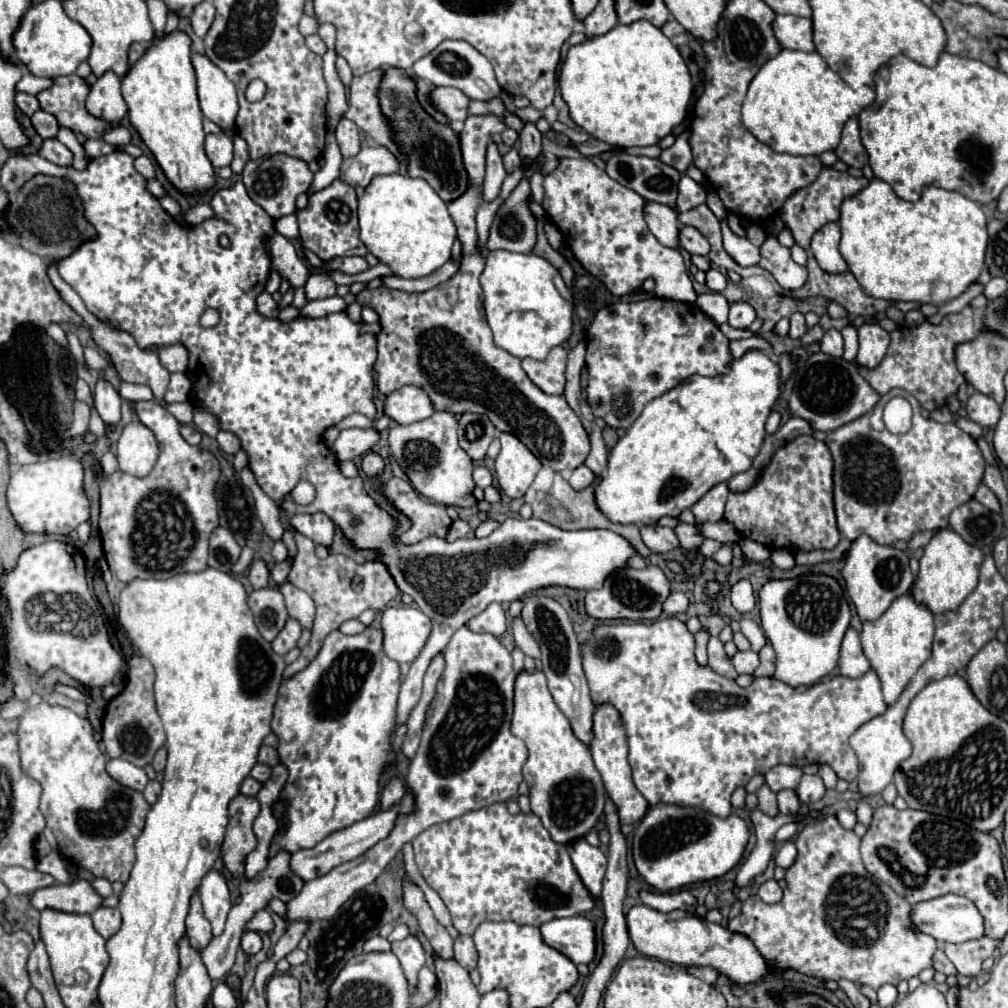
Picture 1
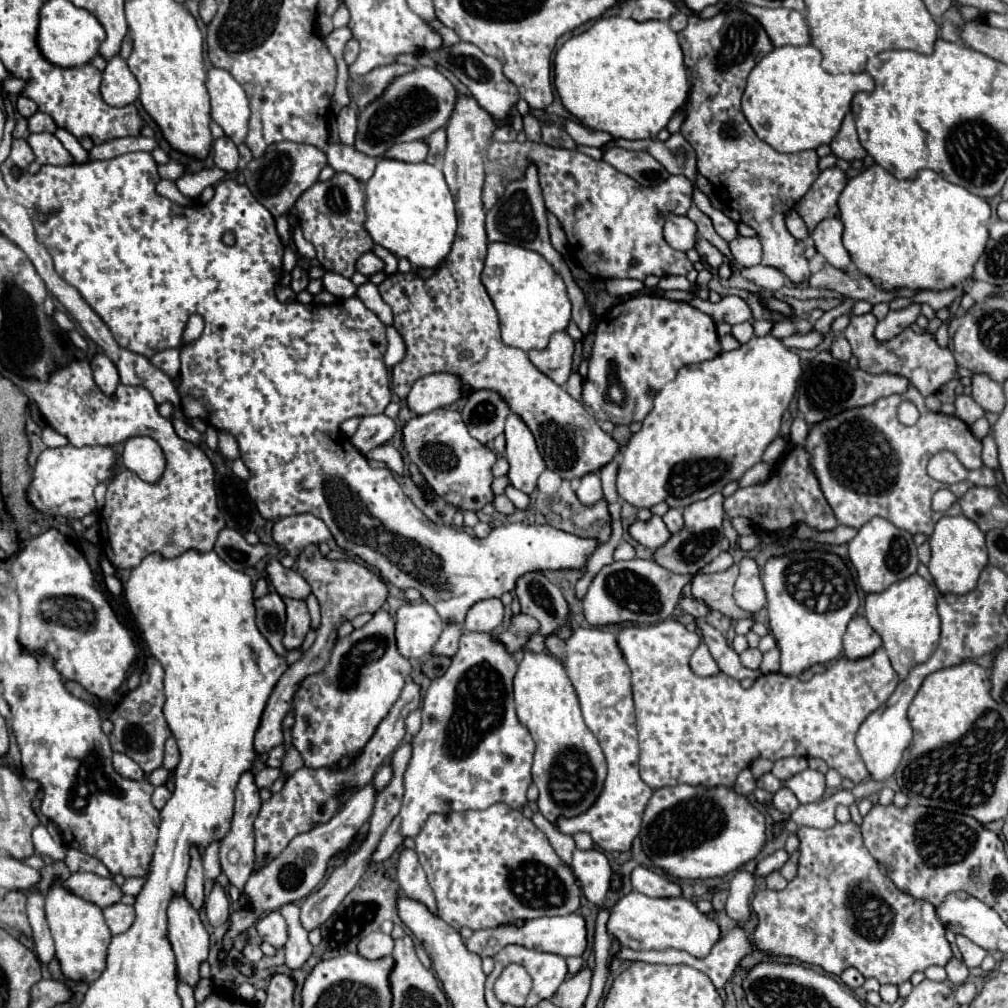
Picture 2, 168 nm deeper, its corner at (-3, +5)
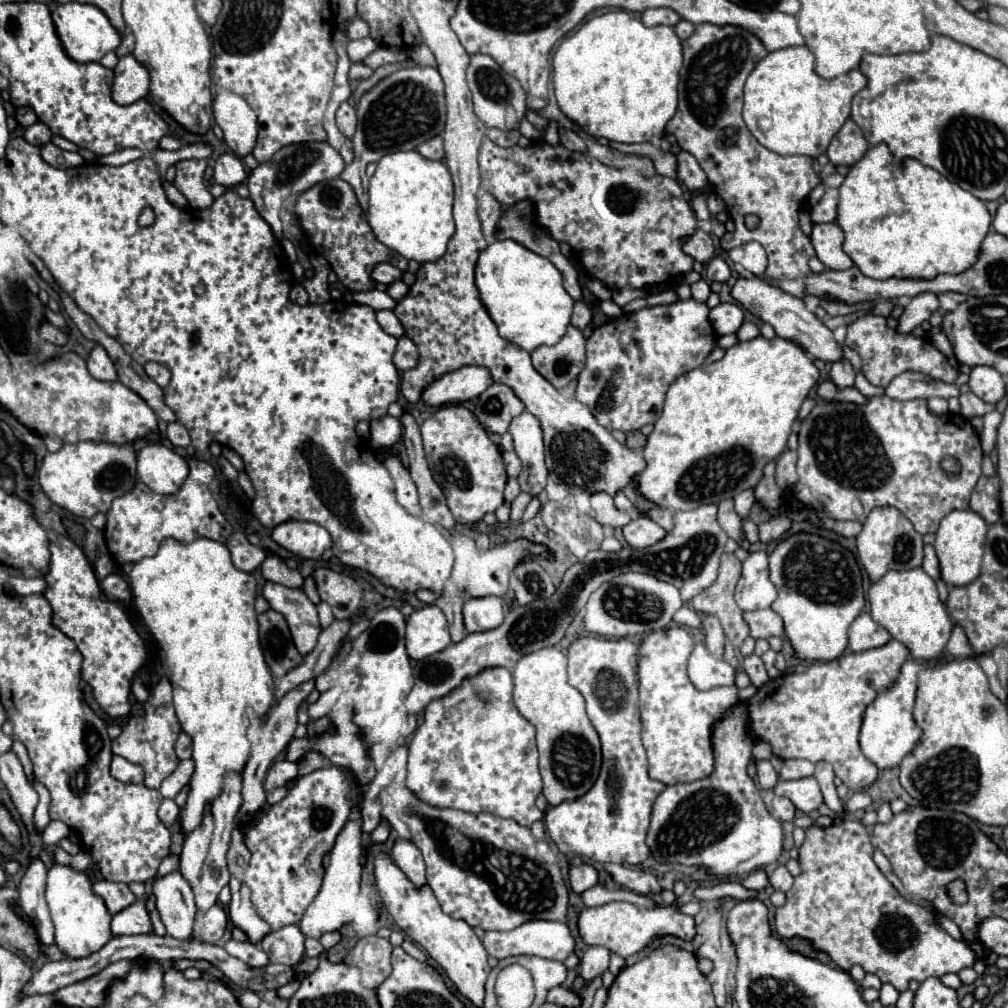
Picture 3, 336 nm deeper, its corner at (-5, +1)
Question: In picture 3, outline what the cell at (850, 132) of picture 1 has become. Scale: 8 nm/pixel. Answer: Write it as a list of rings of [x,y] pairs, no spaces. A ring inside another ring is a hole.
[[[847,119],[841,131],[833,137],[827,149],[827,157],[833,165],[855,165],[857,161],[861,161],[867,149],[869,143],[865,141],[861,129],[851,119]]]

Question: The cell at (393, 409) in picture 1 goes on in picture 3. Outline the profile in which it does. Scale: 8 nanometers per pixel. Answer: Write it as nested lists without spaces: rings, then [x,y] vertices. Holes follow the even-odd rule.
[[[461,367],[445,373],[423,391],[423,403],[429,407],[443,407],[449,403],[465,403],[479,397],[489,385],[491,375],[483,367]]]

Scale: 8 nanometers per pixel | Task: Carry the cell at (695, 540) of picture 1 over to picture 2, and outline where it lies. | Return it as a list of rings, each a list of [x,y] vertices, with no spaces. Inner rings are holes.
[[[669,509],[665,515],[663,515],[663,521],[667,525],[667,529],[671,533],[677,533],[679,529],[683,529],[683,515],[679,509]]]

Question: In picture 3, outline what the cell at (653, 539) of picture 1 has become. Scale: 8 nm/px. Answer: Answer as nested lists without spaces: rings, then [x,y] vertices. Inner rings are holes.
[[[635,517],[629,525],[623,527],[623,535],[631,547],[645,549],[661,541],[661,537],[665,537],[665,529],[661,529],[655,521],[649,521],[647,517]]]

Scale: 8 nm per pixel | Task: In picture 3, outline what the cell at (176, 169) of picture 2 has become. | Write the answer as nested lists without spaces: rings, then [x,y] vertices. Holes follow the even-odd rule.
[[[189,159],[189,161],[179,161],[177,165],[177,175],[173,185],[187,197],[189,205],[193,209],[205,209],[213,203],[213,195],[209,193],[205,185],[205,169],[207,161],[203,159]]]

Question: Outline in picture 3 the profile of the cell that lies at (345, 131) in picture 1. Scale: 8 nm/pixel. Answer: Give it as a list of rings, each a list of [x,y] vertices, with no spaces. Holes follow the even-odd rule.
[[[341,103],[341,107],[337,109],[337,127],[339,127],[339,131],[345,137],[353,137],[355,125],[357,125],[355,107],[351,103]]]

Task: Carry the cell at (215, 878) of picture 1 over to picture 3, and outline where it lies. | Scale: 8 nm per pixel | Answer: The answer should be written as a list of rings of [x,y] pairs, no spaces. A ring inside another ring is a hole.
[[[215,903],[205,913],[205,923],[203,923],[201,939],[207,941],[207,943],[217,943],[223,937],[225,927],[227,927],[227,913],[225,913],[225,909],[219,903]]]

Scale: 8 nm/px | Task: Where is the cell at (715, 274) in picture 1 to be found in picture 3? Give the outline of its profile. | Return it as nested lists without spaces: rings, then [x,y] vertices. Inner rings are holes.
[[[701,279],[701,281],[697,281],[697,283],[691,285],[691,293],[693,293],[693,299],[695,299],[695,301],[705,303],[707,297],[709,297],[709,293],[711,293],[711,289],[709,289],[709,285]]]

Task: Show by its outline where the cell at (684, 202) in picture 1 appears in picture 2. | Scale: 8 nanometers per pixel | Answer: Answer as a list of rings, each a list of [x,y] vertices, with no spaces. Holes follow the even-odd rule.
[[[493,141],[487,147],[487,159],[497,165],[503,171],[503,185],[509,185],[513,179],[521,179],[525,175],[525,169],[529,163],[537,167],[539,183],[545,197],[545,207],[549,213],[553,213],[567,239],[573,247],[581,267],[591,273],[599,275],[601,279],[639,279],[643,281],[647,275],[687,275],[693,269],[693,263],[687,259],[683,251],[677,251],[669,247],[669,243],[663,237],[663,225],[665,217],[669,213],[673,215],[685,215],[691,207],[691,191],[693,185],[683,175],[669,175],[667,181],[655,185],[655,187],[643,187],[635,179],[631,179],[625,173],[619,173],[605,161],[595,161],[577,149],[557,149],[549,147],[545,143],[533,143],[533,141],[511,141],[511,143],[499,143]]]

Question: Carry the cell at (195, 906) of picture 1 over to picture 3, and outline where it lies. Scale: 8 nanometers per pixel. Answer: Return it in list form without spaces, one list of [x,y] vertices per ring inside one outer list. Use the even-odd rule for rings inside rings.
[[[207,807],[203,823],[195,831],[185,835],[185,843],[183,843],[183,851],[181,851],[179,871],[189,883],[197,883],[197,879],[201,875],[201,865],[207,857],[211,837],[213,837],[213,819],[211,819],[211,811]]]

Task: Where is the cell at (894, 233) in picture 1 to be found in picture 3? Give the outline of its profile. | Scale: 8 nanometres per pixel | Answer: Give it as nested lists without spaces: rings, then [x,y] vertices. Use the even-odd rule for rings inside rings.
[[[885,145],[871,147],[865,157],[851,167],[843,185],[839,187],[837,223],[845,233],[843,251],[853,263],[873,279],[935,279],[937,275],[959,275],[971,269],[981,255],[981,241],[991,229],[991,215],[985,203],[947,181],[941,173],[907,159],[903,165],[893,163]]]

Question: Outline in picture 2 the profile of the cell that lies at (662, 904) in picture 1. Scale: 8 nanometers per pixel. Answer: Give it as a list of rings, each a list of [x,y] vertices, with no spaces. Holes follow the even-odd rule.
[[[635,867],[631,871],[631,883],[633,889],[649,895],[649,897],[679,897],[681,889],[675,881],[647,869],[647,867]]]

